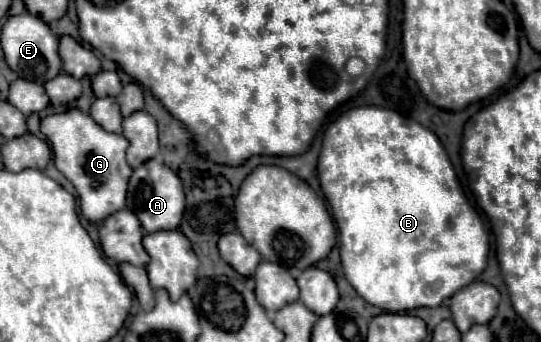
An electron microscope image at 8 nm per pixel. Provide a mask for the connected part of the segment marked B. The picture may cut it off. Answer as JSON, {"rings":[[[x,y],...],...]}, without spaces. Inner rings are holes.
{"rings":[[[375,105],[347,111],[327,127],[317,169],[339,229],[343,273],[367,303],[387,313],[439,307],[487,267],[489,235],[485,223],[467,201],[437,135],[413,119]]]}

